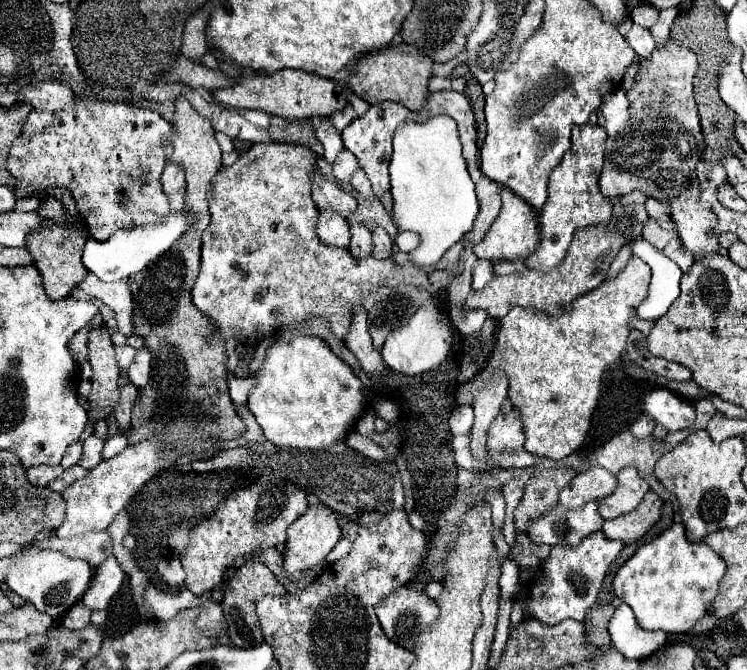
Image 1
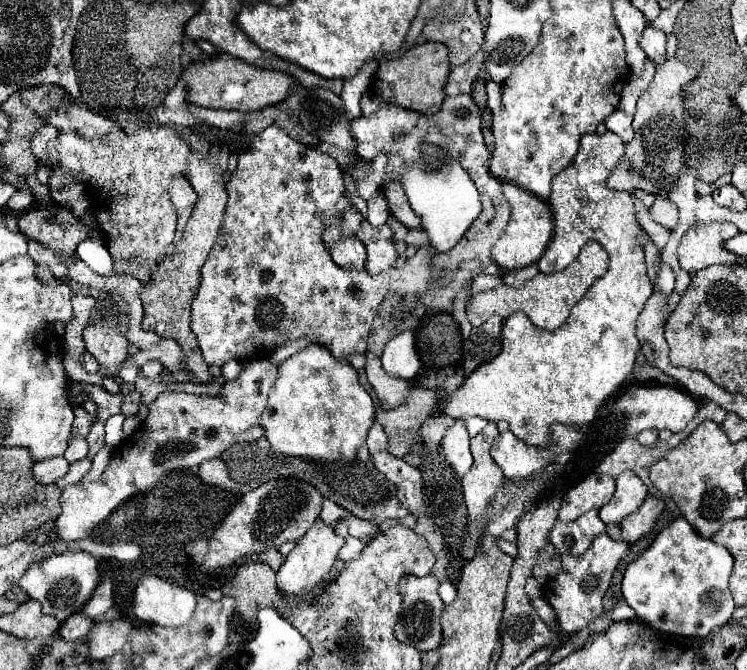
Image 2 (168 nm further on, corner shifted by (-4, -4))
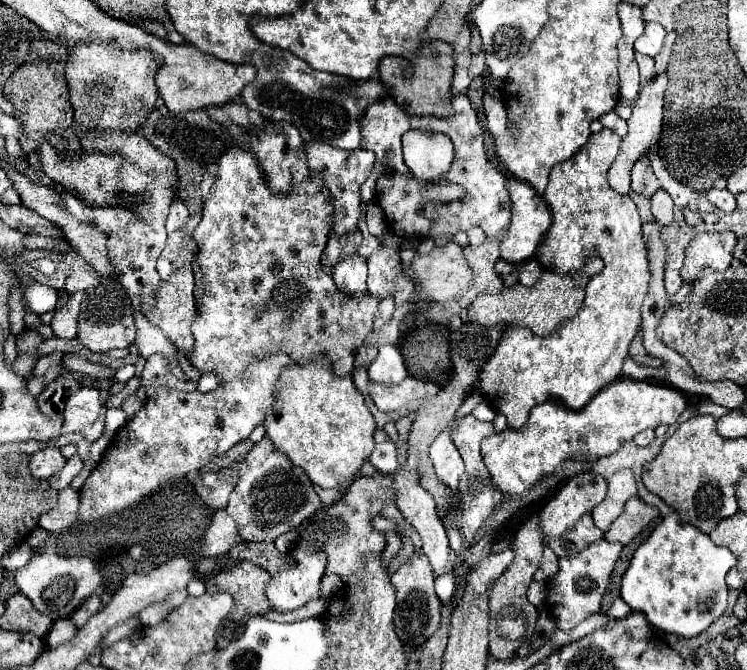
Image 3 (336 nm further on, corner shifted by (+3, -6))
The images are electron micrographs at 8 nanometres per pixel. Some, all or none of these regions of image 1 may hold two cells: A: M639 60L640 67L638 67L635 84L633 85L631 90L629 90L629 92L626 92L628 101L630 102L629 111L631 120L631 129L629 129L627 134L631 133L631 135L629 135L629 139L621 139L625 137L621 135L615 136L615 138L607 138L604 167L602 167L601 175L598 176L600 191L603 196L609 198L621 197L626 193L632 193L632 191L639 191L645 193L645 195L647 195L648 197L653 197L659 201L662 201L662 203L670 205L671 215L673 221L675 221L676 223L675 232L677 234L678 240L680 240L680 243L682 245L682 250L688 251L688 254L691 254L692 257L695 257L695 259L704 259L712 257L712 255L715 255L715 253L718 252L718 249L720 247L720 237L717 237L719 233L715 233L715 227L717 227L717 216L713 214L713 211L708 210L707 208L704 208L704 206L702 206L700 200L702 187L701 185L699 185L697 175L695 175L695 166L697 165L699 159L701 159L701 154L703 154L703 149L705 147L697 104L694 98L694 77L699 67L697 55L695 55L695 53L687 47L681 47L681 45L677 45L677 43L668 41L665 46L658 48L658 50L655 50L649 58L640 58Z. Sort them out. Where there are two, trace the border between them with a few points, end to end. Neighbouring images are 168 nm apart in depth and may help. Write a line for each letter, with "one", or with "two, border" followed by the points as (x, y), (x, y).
A: one

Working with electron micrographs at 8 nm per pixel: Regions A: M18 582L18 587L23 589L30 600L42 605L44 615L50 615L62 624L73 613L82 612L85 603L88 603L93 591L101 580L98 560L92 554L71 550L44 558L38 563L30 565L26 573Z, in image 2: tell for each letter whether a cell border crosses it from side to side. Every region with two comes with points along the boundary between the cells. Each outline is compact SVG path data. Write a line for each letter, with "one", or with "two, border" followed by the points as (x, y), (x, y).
A: one

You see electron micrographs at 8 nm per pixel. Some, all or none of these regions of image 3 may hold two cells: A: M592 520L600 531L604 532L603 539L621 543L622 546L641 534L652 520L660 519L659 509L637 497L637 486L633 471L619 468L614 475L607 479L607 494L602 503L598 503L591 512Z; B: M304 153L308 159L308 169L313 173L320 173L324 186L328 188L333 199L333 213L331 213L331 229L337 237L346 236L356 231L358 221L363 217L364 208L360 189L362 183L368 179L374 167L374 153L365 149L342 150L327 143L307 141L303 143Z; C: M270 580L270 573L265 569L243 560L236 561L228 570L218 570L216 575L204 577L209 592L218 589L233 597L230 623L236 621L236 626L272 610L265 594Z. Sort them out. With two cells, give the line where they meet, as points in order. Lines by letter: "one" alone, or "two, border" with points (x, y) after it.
A: two, border (636, 496), (632, 496), (624, 504), (623, 511), (609, 525), (605, 532)
B: one
C: one

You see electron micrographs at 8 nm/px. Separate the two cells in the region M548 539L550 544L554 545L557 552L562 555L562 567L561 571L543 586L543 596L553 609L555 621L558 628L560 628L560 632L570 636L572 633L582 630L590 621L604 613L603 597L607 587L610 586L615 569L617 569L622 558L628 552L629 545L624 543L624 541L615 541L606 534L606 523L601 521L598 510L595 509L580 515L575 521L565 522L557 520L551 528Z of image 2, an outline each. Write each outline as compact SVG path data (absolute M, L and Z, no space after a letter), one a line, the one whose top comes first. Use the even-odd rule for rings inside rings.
M592 509L580 515L575 521L557 520L553 524L548 539L557 552L577 557L587 551L593 539L606 533L606 523L601 521L598 510Z
M606 533L593 539L591 546L585 553L574 557L561 556L561 571L548 580L543 586L544 599L554 612L560 632L572 635L586 627L590 621L604 613L603 597L610 586L615 569L629 550L629 545L624 541L615 541Z

